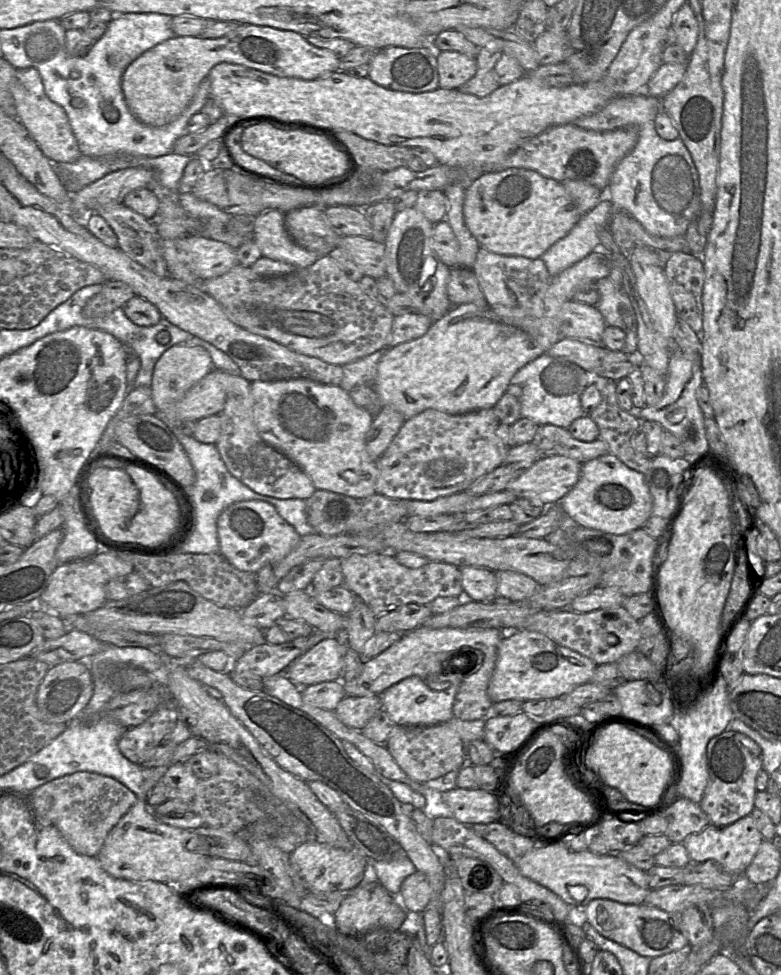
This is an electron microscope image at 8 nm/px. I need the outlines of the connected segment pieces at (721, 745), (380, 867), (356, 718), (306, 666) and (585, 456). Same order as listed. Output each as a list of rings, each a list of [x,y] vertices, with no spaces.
[[[725,731],[713,738],[706,747],[708,781],[699,803],[710,824],[723,827],[751,815],[756,796],[756,777],[762,770],[761,748],[743,733]]]
[[[403,849],[391,860],[368,861],[373,868],[373,875],[376,876],[378,882],[386,891],[393,896],[399,896],[403,881],[417,871]]]
[[[381,695],[345,696],[338,704],[335,714],[345,726],[362,730],[380,710],[383,710]]]
[[[325,636],[316,645],[294,660],[285,675],[298,687],[341,680],[347,642]]]
[[[550,424],[539,425],[531,442],[542,457],[566,456],[581,464],[608,453],[603,440],[583,442],[575,439],[566,428]]]

